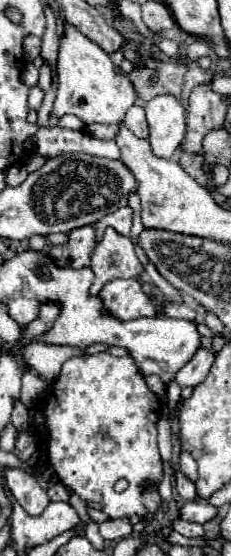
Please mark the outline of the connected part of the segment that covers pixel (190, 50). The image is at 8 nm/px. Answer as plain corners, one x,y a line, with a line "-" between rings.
195,40
193,44
189,44
187,46
187,56
191,58
191,60
199,60
199,58
203,58
203,56
209,56
209,44
205,42
205,40

